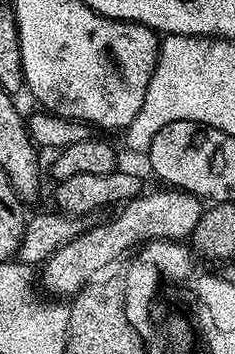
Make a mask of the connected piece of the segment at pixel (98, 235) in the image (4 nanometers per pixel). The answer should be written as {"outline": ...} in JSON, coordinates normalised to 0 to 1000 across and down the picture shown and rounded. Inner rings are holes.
{"outline":[[[672,528],[647,545],[613,540],[591,556],[566,556],[515,582],[519,605],[451,624],[438,636],[353,644],[349,661],[264,692],[174,751],[170,805],[200,816],[217,842],[251,825],[340,822],[353,794],[383,782],[409,760],[468,737],[506,715],[523,695],[545,698],[570,672],[762,672],[787,684],[821,672],[834,630],[851,630],[868,599],[868,571],[855,556],[817,551],[791,534],[736,528]]]}

